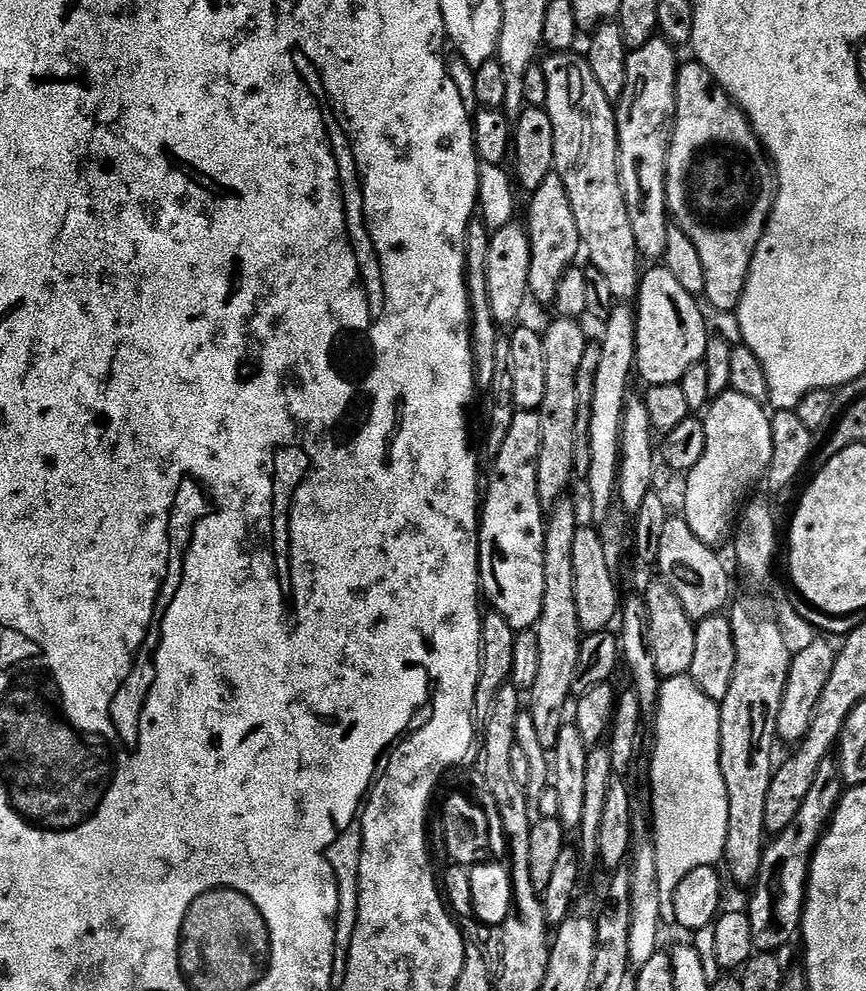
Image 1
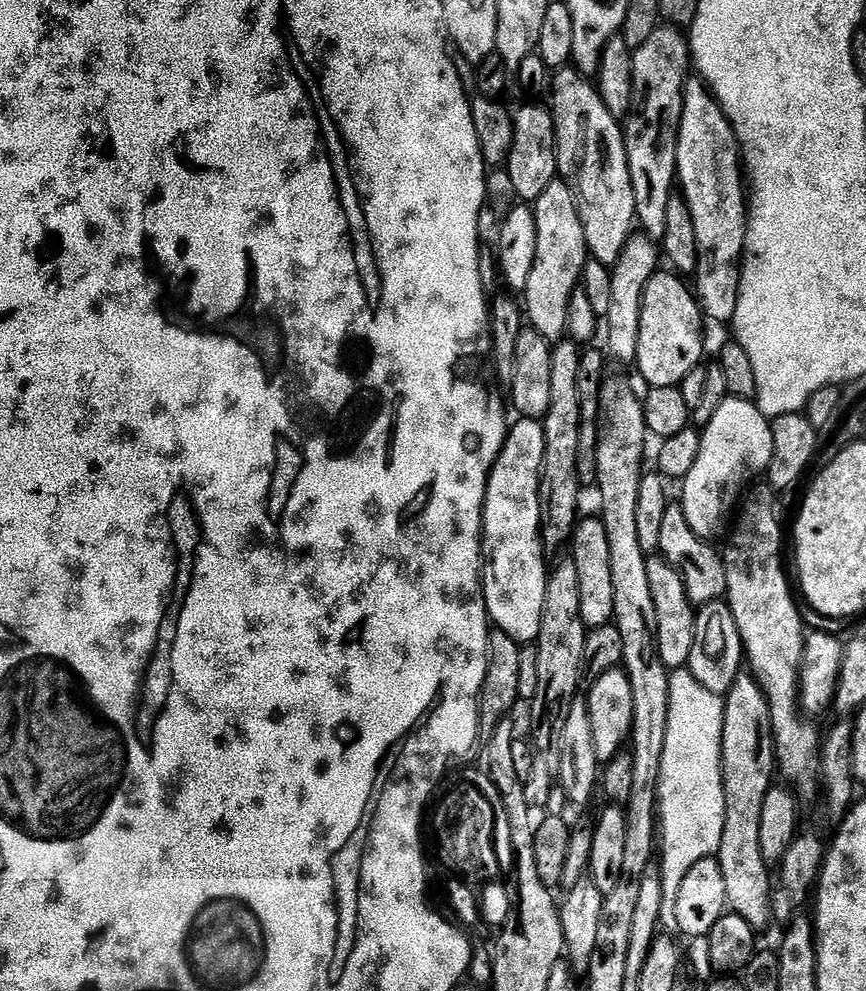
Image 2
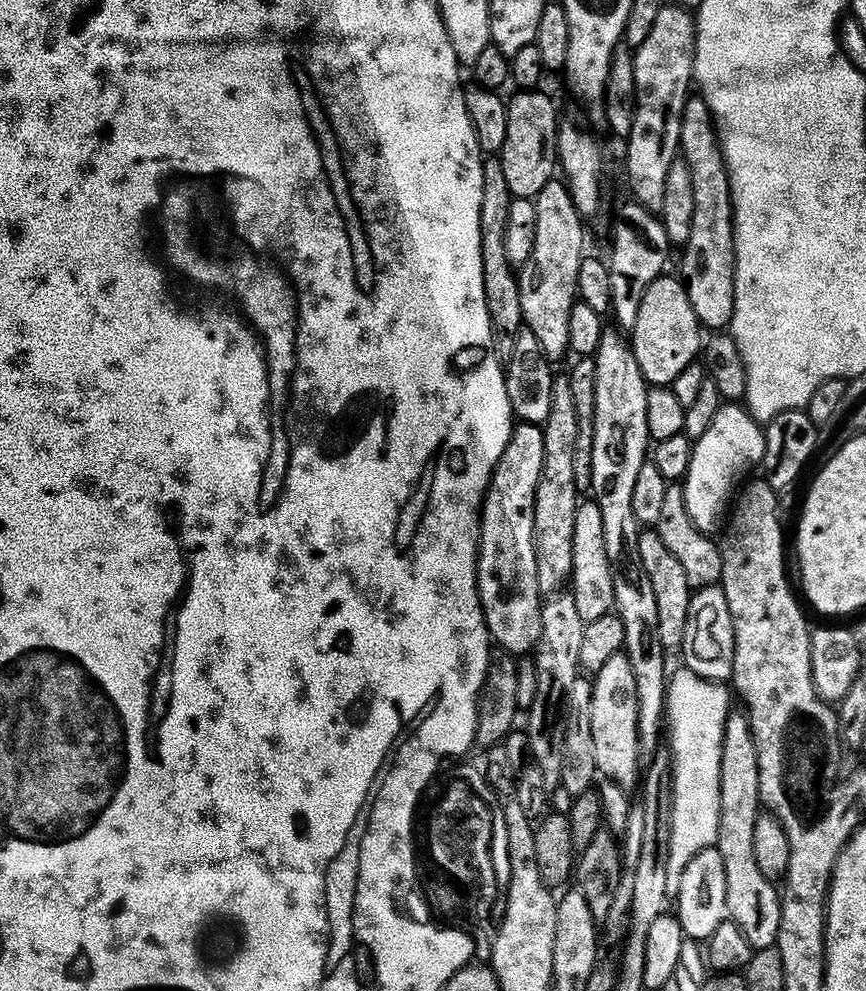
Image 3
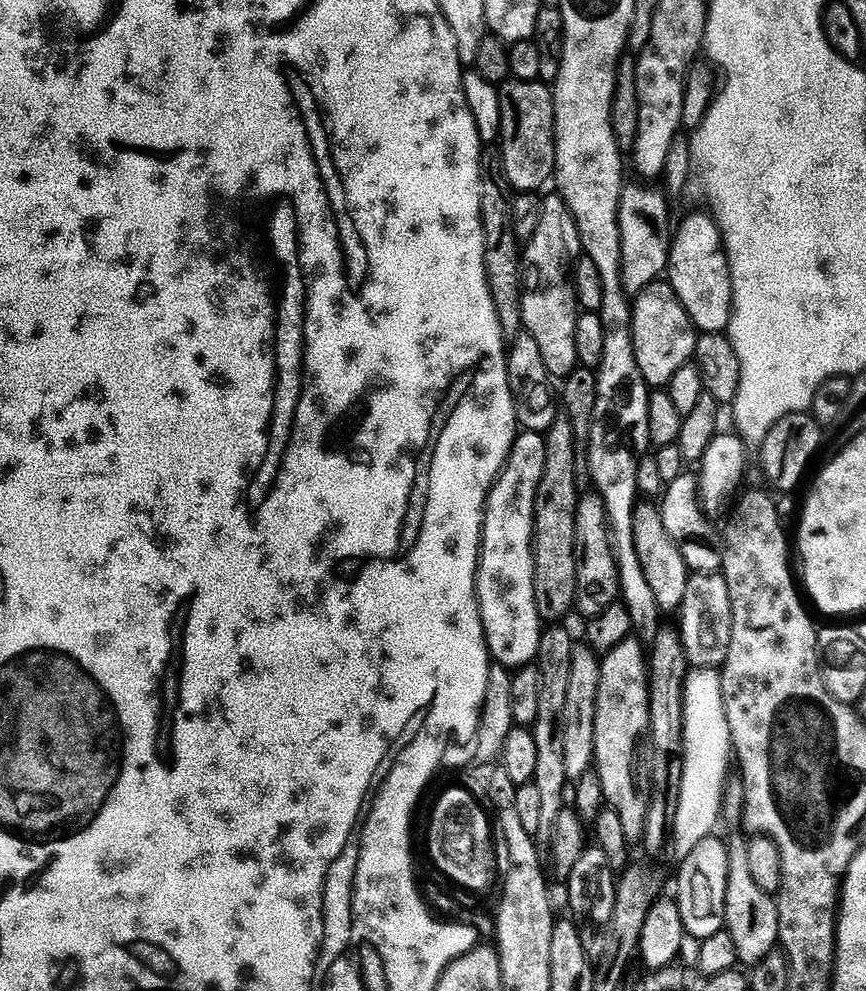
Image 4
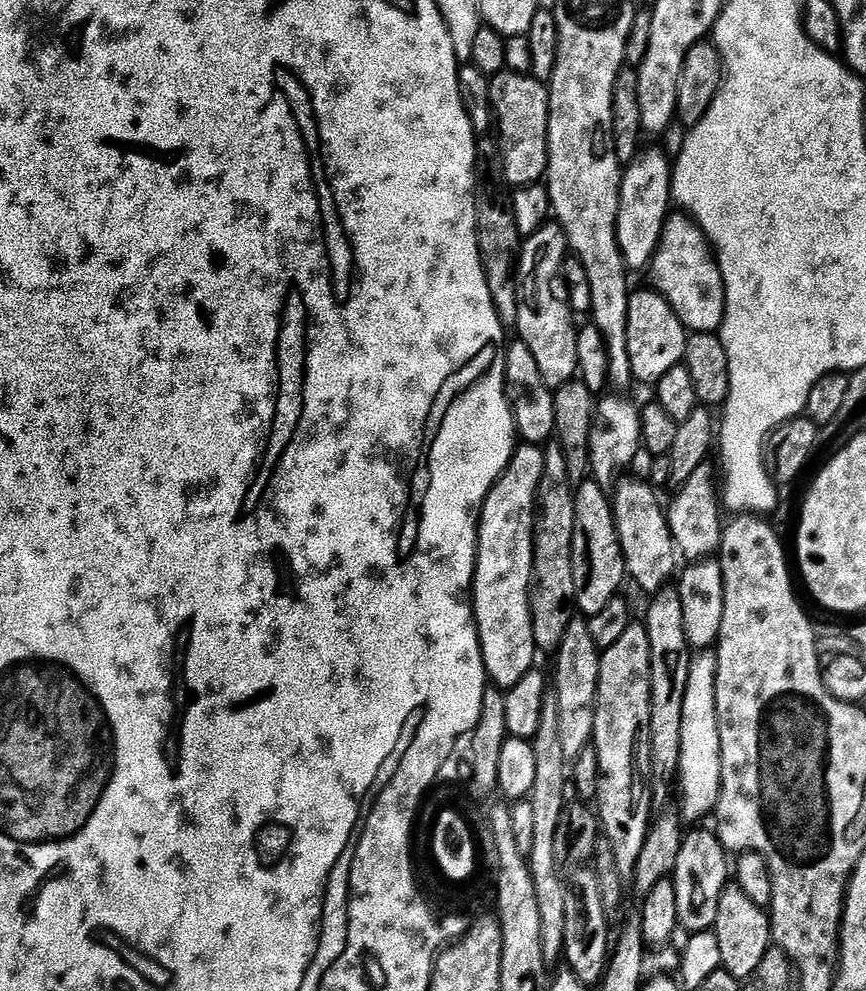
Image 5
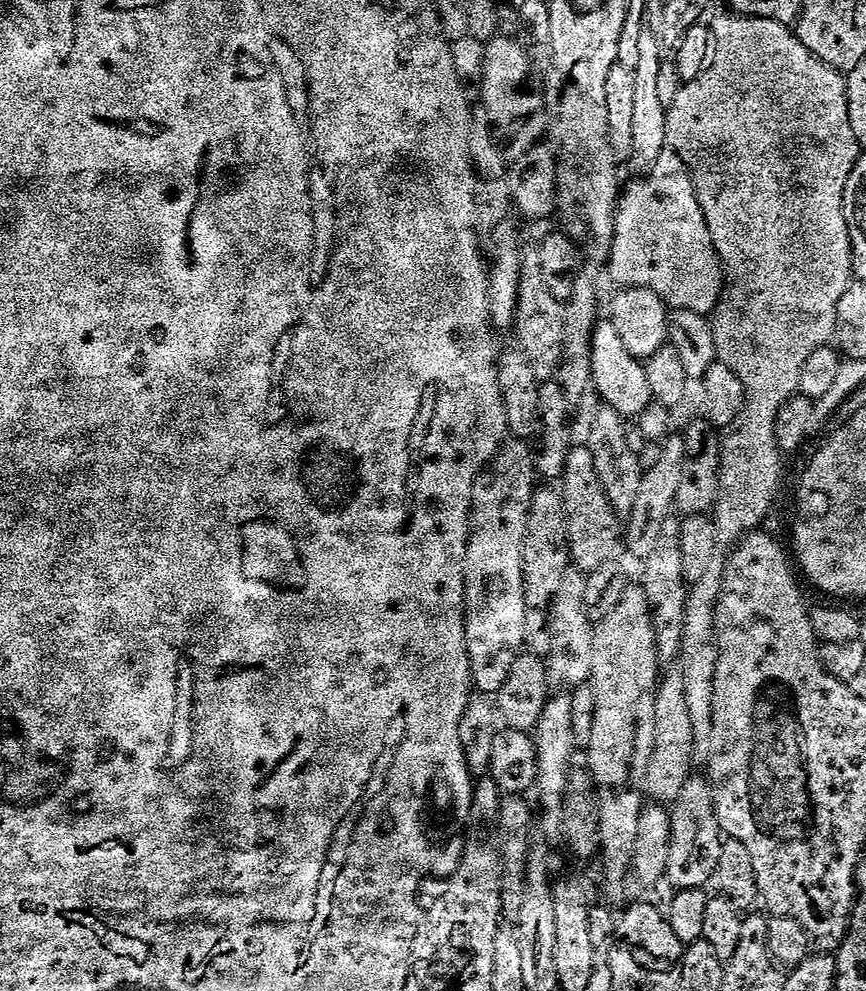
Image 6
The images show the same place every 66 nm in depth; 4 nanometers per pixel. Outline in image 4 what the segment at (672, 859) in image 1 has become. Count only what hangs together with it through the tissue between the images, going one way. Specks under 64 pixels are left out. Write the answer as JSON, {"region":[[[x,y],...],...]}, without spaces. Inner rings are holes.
{"region":[[[692,668],[684,683],[684,769],[680,783],[680,797],[676,819],[672,822],[671,835],[676,840],[677,857],[684,857],[706,837],[717,831],[716,823],[722,820],[722,805],[726,785],[729,783],[728,763],[734,760],[730,728],[726,722],[726,710],[722,702],[722,682],[715,668]]]}

